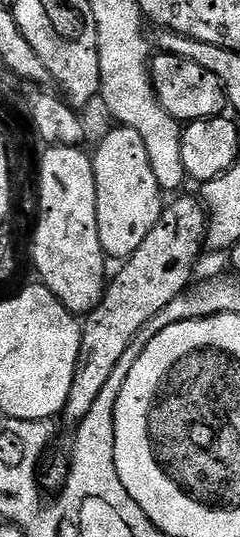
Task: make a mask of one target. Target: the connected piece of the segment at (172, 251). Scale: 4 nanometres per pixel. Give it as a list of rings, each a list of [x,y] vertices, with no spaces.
[[[180,194],[178,197],[175,197],[175,198],[180,197],[180,199],[175,199],[172,201],[172,203],[170,200],[170,202],[168,202],[166,204],[166,206],[164,206],[163,212],[161,213],[161,221],[157,221],[157,225],[153,225],[153,230],[151,232],[149,232],[149,237],[145,237],[144,243],[142,243],[142,245],[140,245],[138,247],[137,253],[133,253],[130,257],[128,257],[125,260],[125,262],[122,264],[122,266],[120,266],[123,268],[121,268],[120,271],[116,273],[115,280],[113,280],[112,283],[110,280],[110,282],[108,282],[106,284],[105,290],[103,292],[103,298],[100,299],[99,304],[97,304],[97,306],[95,306],[94,309],[92,309],[92,311],[89,312],[89,314],[86,316],[85,322],[82,324],[83,336],[81,337],[81,349],[79,350],[79,360],[77,361],[77,369],[73,373],[73,387],[71,389],[69,389],[69,397],[67,398],[67,403],[63,406],[63,409],[62,409],[62,414],[64,416],[67,415],[67,419],[69,422],[71,422],[71,425],[77,425],[89,413],[89,409],[91,409],[93,407],[93,401],[97,401],[98,394],[100,394],[101,389],[103,389],[105,387],[105,381],[109,381],[110,374],[112,374],[113,369],[115,369],[117,367],[117,361],[119,361],[121,359],[121,353],[125,353],[125,349],[127,349],[129,347],[129,341],[133,341],[133,337],[137,337],[137,329],[141,329],[141,325],[145,325],[145,321],[149,321],[149,317],[154,317],[156,315],[156,313],[161,313],[161,309],[165,309],[165,305],[169,305],[169,301],[173,301],[174,299],[176,299],[178,297],[178,295],[183,294],[184,291],[188,290],[188,288],[190,288],[192,286],[193,280],[191,280],[191,274],[193,274],[195,271],[195,262],[197,262],[199,259],[199,250],[201,250],[201,249],[204,250],[205,240],[207,238],[207,212],[203,206],[202,202],[200,202],[200,200],[198,198],[190,199],[189,196],[187,196],[187,195],[182,196],[182,195],[183,194]]]

